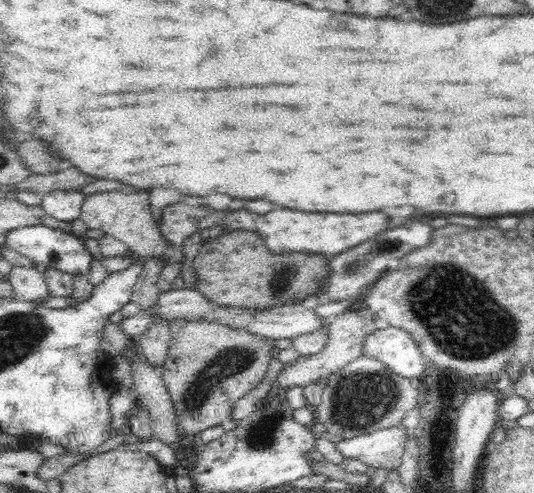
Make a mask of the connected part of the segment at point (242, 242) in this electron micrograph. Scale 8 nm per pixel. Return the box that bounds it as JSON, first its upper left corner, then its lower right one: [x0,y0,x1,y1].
[192,230,330,309]

